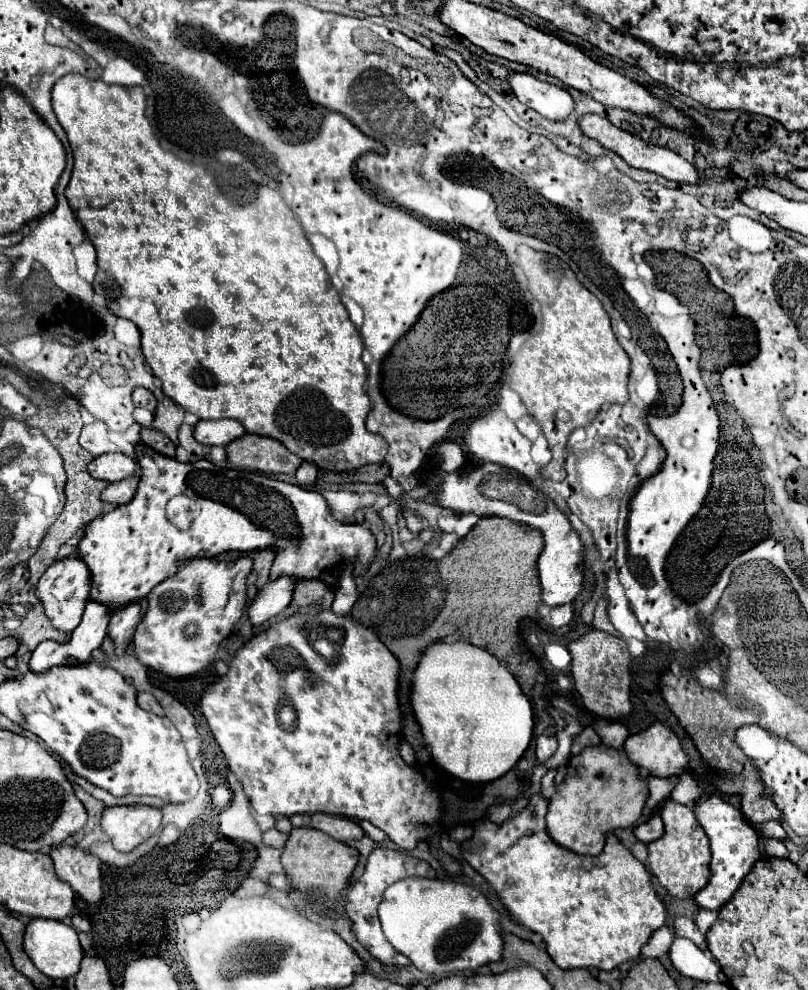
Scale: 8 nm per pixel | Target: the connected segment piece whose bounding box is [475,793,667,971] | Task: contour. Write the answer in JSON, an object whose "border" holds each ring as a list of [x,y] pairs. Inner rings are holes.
{"border":[[[539,793],[533,795],[523,813],[501,825],[491,823],[489,819],[479,821],[475,825],[475,845],[481,845],[483,851],[475,853],[475,871],[479,871],[491,883],[515,923],[543,937],[547,943],[547,953],[561,969],[595,967],[611,971],[625,961],[637,959],[641,955],[641,947],[659,927],[665,925],[667,917],[665,905],[653,887],[651,873],[627,847],[619,843],[613,833],[607,837],[605,849],[597,857],[575,855],[573,851],[559,847],[545,831],[545,813],[547,801]]]}

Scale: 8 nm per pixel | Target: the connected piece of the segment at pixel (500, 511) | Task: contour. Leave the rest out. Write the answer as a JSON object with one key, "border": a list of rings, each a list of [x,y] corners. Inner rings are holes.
{"border":[[[441,443],[441,469],[447,473],[437,473],[427,479],[431,493],[437,493],[437,505],[451,509],[455,513],[475,513],[479,517],[495,515],[525,523],[539,529],[545,537],[545,549],[539,557],[539,577],[543,589],[543,601],[549,607],[559,607],[573,603],[583,587],[583,543],[577,531],[571,527],[569,519],[557,509],[557,505],[539,489],[531,487],[519,473],[505,469],[495,463],[483,463],[469,473],[457,471],[465,463],[465,453],[457,443]]]}

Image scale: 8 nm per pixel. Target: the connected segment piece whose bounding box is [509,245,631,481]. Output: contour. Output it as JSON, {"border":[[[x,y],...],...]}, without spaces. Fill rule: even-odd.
{"border":[[[523,245],[519,247],[517,263],[529,279],[533,297],[541,303],[543,329],[517,353],[509,385],[519,393],[549,441],[553,459],[541,469],[541,475],[551,481],[563,481],[567,475],[565,445],[571,431],[589,425],[603,403],[625,403],[629,399],[627,381],[631,361],[613,335],[601,301],[577,281],[565,261]]]}

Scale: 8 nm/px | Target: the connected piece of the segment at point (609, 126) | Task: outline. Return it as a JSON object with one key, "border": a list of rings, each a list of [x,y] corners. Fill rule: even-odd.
{"border":[[[581,115],[579,121],[579,127],[583,131],[585,137],[591,137],[595,141],[599,141],[605,149],[617,153],[619,157],[623,157],[623,161],[627,161],[627,165],[635,167],[635,169],[645,169],[645,171],[653,171],[665,179],[671,179],[671,181],[679,181],[679,183],[699,183],[699,177],[697,177],[697,171],[695,167],[685,161],[683,157],[679,157],[677,153],[665,149],[665,147],[659,147],[659,145],[653,145],[653,143],[645,143],[641,137],[637,135],[631,135],[629,131],[623,131],[619,127],[615,127],[611,121],[607,121],[605,117],[599,117],[599,115]]]}

